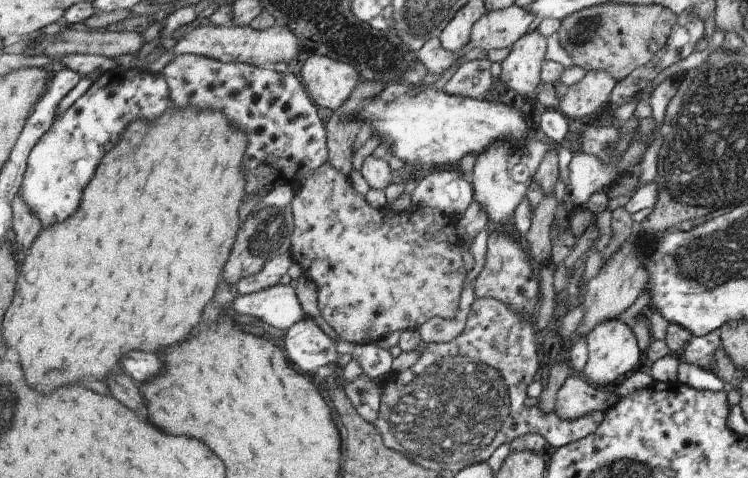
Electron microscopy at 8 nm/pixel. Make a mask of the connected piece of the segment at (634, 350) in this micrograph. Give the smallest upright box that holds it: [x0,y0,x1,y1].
[581,318,639,388]

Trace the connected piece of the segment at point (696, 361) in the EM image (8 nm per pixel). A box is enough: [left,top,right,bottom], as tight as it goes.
[681,332,721,370]

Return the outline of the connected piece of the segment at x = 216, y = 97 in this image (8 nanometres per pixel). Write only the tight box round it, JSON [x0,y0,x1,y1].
[161,54,331,194]

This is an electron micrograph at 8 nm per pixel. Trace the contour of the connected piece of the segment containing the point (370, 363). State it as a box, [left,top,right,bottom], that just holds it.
[337,340,395,378]

